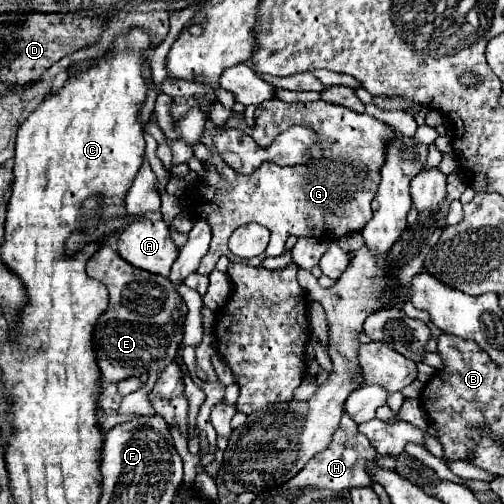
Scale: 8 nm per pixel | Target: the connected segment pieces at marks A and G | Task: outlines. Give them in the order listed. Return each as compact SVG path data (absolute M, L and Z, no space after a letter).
M132 221L118 237L118 255L138 269L168 277L178 247L164 221Z
M268 99L266 103L258 105L252 127L246 123L244 113L232 113L226 121L226 127L242 129L264 149L272 145L274 139L290 125L308 127L318 137L318 143L312 147L312 157L306 165L280 167L264 161L264 167L254 171L254 175L242 177L226 167L226 163L218 161L218 153L214 151L204 163L204 175L200 175L194 185L188 187L186 203L190 215L206 219L212 229L210 249L198 267L200 275L210 275L222 255L234 259L228 249L228 239L240 225L246 223L258 223L270 229L270 243L266 251L258 257L246 259L248 265L262 265L266 257L278 257L284 253L284 243L290 235L340 239L344 235L362 231L362 227L372 219L370 203L380 185L386 139L390 139L396 131L366 113L360 115L346 107L324 101L282 103L278 99Z

